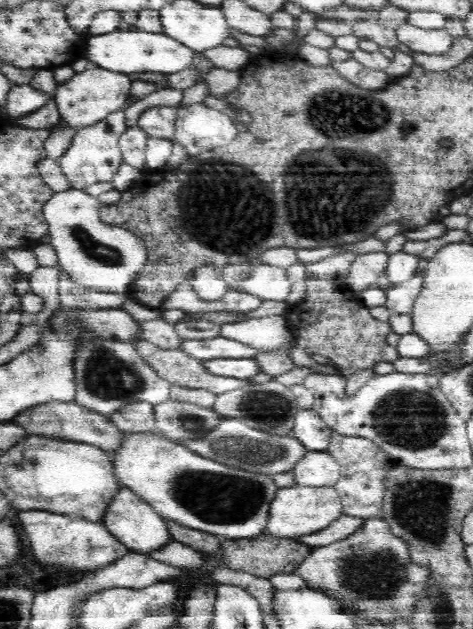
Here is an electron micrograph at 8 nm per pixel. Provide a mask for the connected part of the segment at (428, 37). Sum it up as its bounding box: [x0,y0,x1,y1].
[395,22,454,54]

